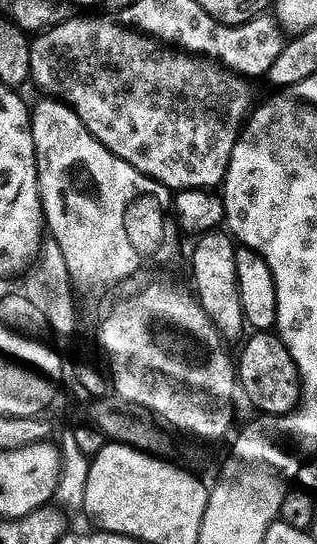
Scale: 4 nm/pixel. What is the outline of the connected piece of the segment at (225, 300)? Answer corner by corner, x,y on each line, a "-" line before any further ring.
216,231
198,238
194,245
195,250
191,253
191,277
195,280
194,292
198,296
201,307
205,307
205,313
213,319
217,331
221,331
224,341
234,343
237,340
238,342
244,336
245,322
241,311
241,291
237,287
236,242
231,242
223,231

